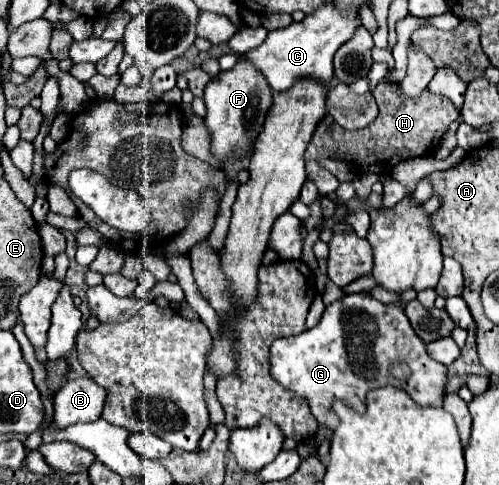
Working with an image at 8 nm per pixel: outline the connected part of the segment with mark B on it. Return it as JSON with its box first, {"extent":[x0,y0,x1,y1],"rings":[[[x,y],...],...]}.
{"extent":[53,378,105,428],"rings":[[[91,378],[69,380],[55,394],[53,424],[67,428],[79,422],[93,422],[101,416],[105,404],[105,390]]]}

